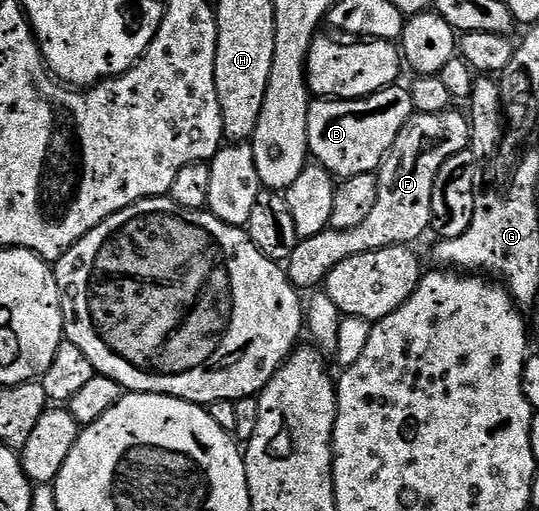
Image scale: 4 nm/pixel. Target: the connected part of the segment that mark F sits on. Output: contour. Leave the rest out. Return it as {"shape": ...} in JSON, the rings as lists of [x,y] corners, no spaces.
{"shape":[[[455,110],[424,114],[419,112],[400,130],[396,142],[382,161],[378,177],[378,201],[372,214],[352,230],[327,230],[307,240],[299,239],[296,250],[285,261],[286,277],[299,290],[314,290],[340,262],[356,254],[375,252],[397,244],[413,245],[431,227],[432,190],[440,166],[458,152],[467,151],[470,142],[470,121]]]}

